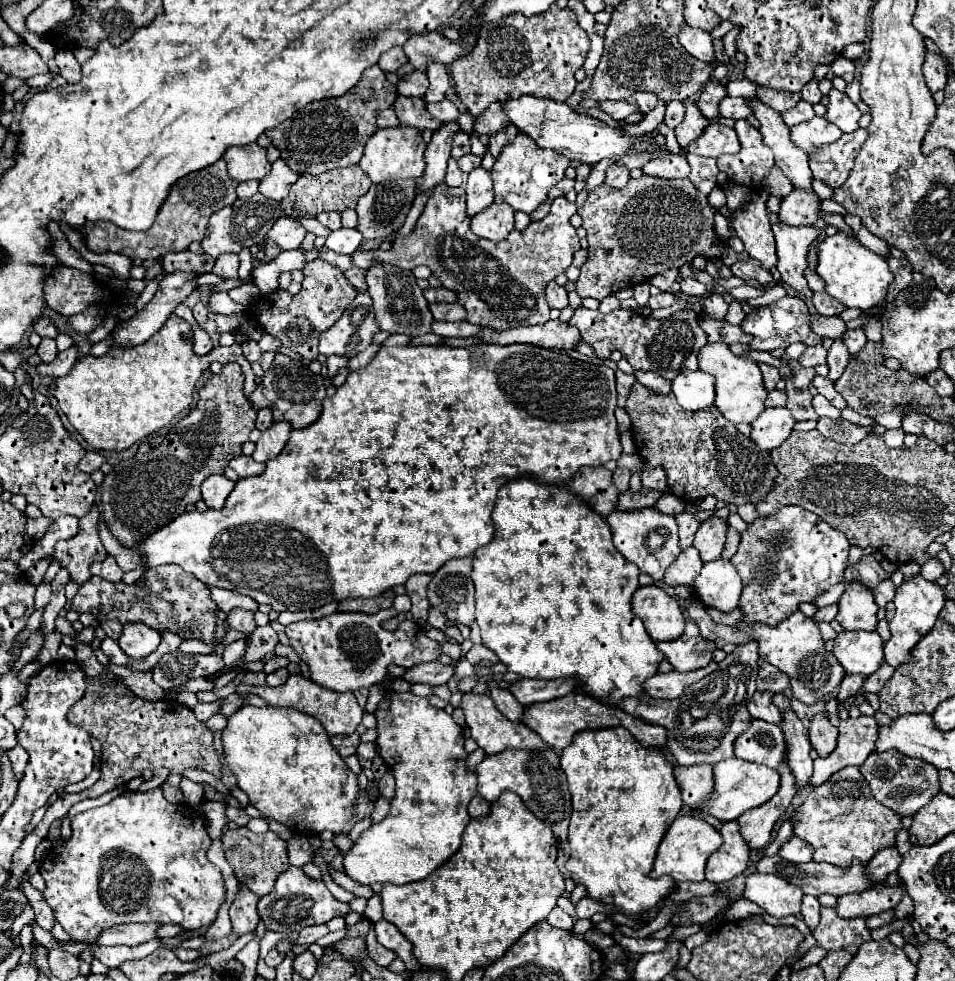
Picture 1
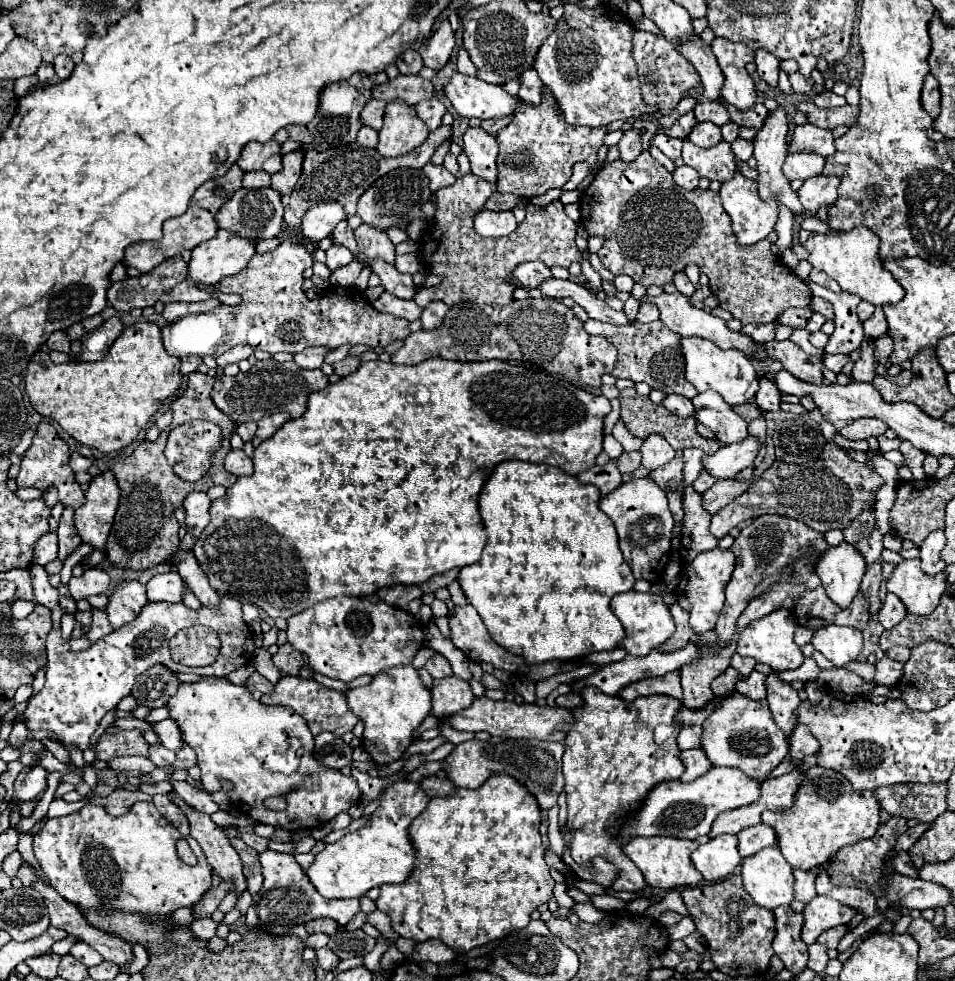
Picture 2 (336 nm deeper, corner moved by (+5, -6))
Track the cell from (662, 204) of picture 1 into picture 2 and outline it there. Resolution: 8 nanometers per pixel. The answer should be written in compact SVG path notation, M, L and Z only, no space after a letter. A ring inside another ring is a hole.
M644 150L630 164L618 158L596 174L594 182L582 192L580 220L590 236L606 238L598 256L612 274L628 274L642 286L664 286L672 282L672 276L678 270L684 270L686 264L696 262L700 272L710 278L710 290L718 298L720 308L728 310L742 324L774 322L786 308L808 306L812 300L810 288L788 266L782 264L780 256L770 252L772 244L778 240L776 232L754 246L740 246L730 228L730 216L726 216L726 210L720 204L720 196L712 190L678 188L672 180L672 174L660 166L648 150Z

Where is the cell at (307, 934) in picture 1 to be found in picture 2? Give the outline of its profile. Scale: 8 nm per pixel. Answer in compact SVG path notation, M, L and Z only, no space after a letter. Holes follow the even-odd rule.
M318 918L318 920L306 924L308 934L314 934L314 932L326 932L326 934L332 934L336 928L338 928L338 922L336 922L336 920L330 920L330 918Z

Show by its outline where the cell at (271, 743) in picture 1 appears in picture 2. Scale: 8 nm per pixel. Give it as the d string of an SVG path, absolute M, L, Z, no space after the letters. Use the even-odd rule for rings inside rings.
M204 676L192 684L180 684L178 692L166 704L170 718L178 724L182 740L196 752L198 766L202 770L202 786L206 792L224 790L232 804L260 824L280 826L286 830L318 828L330 822L340 812L346 812L360 800L358 782L352 776L342 776L338 770L324 768L312 756L314 736L308 724L292 708L266 706L252 698L252 692L244 686L232 684L228 678ZM274 794L286 794L286 810L272 812L264 806L264 800Z

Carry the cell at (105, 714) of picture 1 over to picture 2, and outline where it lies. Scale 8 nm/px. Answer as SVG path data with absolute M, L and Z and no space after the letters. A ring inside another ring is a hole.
M110 726L96 744L98 760L110 760L114 756L148 756L148 744L138 730L118 730Z

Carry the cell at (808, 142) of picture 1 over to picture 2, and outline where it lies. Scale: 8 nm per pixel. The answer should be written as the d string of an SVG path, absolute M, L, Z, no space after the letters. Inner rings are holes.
M788 154L784 162L784 174L788 180L806 180L822 174L824 158L818 154Z

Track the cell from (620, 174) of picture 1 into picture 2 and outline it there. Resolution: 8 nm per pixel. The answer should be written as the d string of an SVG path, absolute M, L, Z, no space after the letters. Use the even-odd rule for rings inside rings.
M632 128L632 130L624 132L624 136L622 136L618 148L620 148L620 158L622 158L624 162L632 162L632 160L636 160L636 156L642 152L640 130Z

